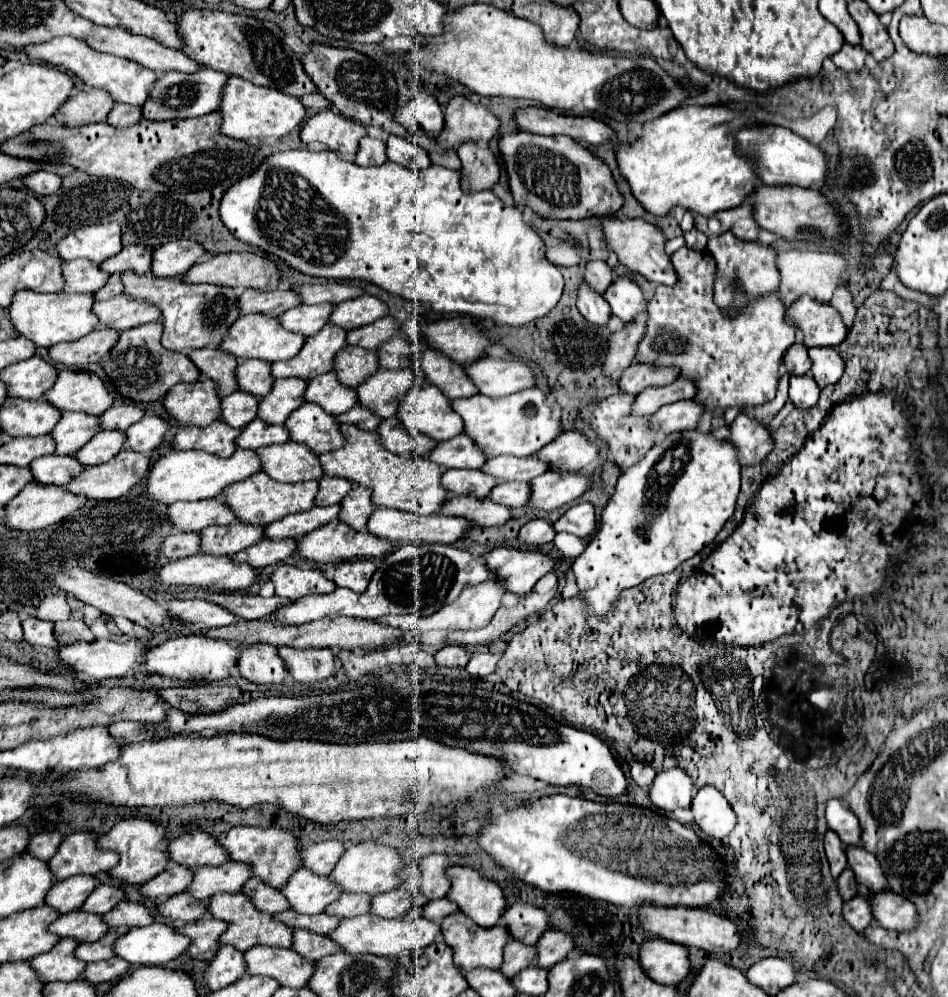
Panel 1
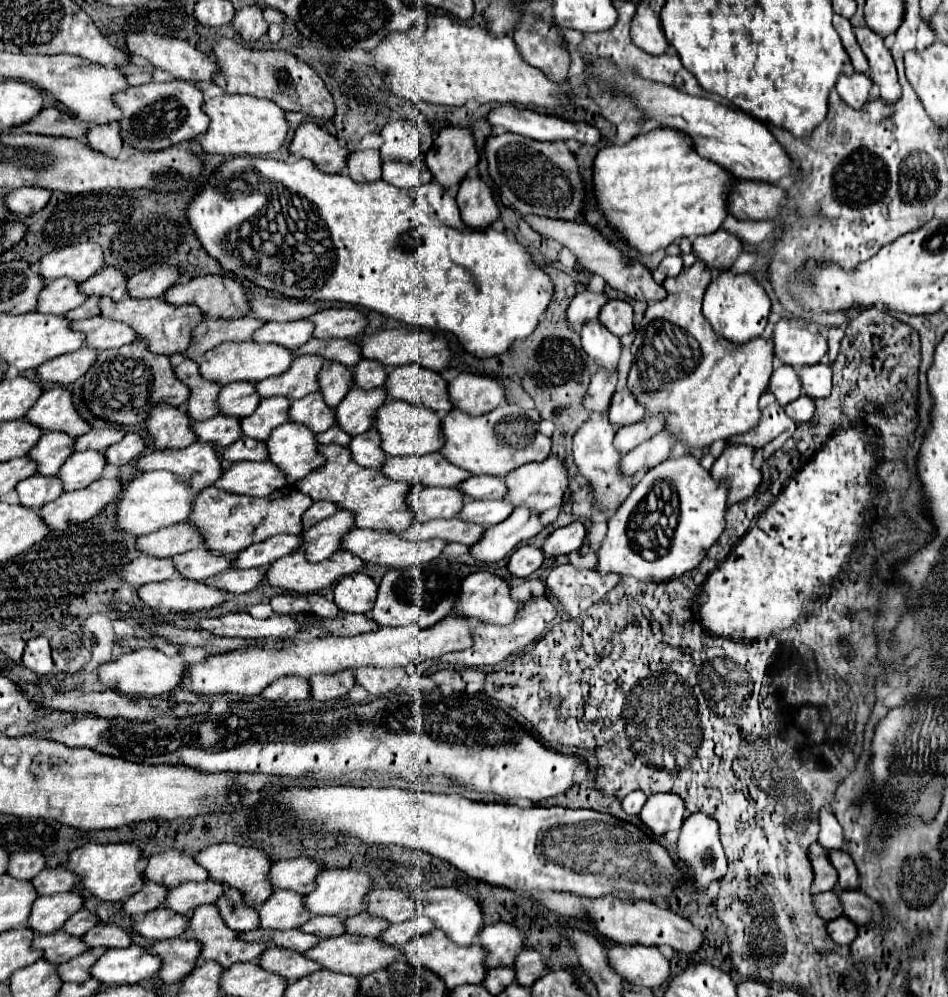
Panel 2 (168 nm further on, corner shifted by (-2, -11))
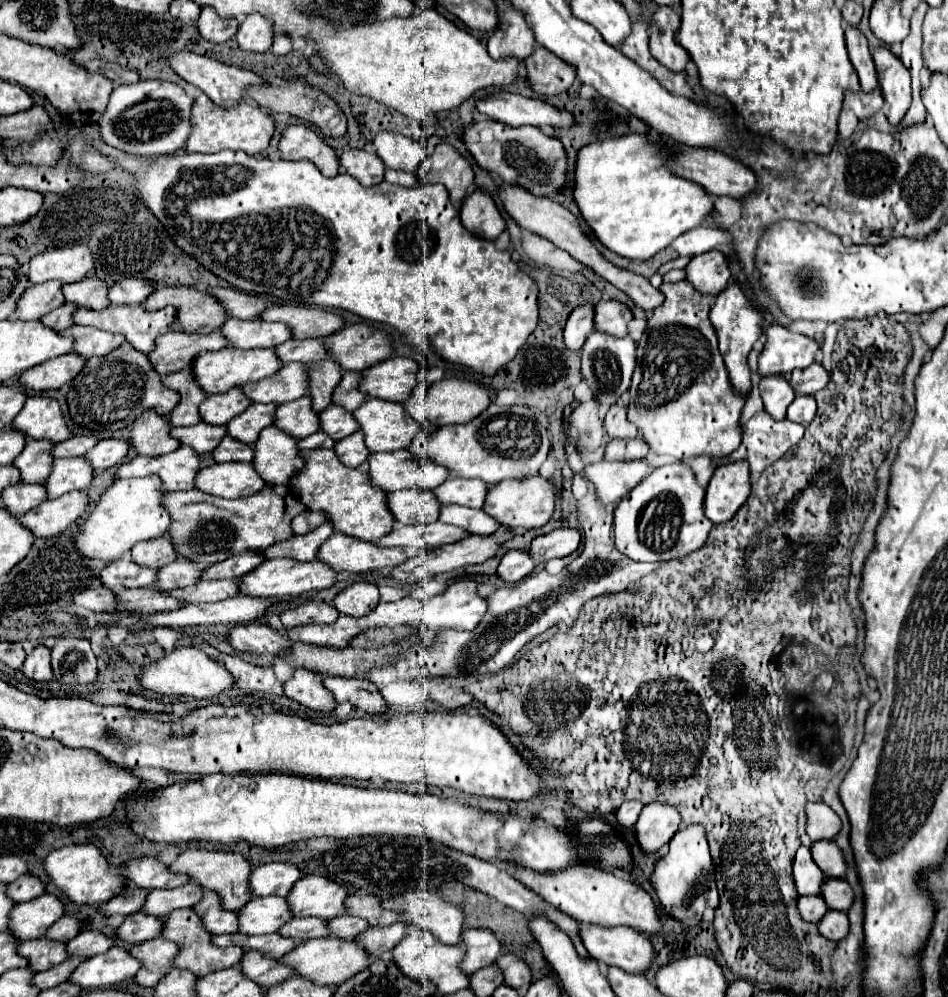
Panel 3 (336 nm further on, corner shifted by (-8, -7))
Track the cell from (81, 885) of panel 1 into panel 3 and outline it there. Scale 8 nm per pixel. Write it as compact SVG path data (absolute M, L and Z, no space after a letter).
M44 893L32 901L18 903L10 913L10 931L20 939L44 937L48 925L56 923L64 915L64 903L58 895Z

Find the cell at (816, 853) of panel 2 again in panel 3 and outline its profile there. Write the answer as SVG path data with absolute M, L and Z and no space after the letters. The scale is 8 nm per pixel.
M800 847L794 859L794 881L800 895L818 895L820 887L824 885L824 871L812 859L810 847Z

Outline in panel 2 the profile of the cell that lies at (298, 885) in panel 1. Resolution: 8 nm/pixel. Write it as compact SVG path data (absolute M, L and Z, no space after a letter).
M274 891L258 911L262 929L296 929L310 919L310 913L302 905L302 895L294 891Z

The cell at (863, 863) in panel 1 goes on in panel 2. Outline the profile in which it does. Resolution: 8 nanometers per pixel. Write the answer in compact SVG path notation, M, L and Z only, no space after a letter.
M830 849L828 857L830 857L830 865L838 873L838 887L840 889L858 889L858 871L856 871L850 855L842 849Z

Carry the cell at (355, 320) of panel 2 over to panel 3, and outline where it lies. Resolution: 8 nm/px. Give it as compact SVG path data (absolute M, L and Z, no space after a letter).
M272 305L270 309L260 315L264 321L282 321L292 327L292 333L296 339L308 339L308 337L328 337L340 331L346 321L342 315L330 309L318 309L318 307L304 307L304 305Z

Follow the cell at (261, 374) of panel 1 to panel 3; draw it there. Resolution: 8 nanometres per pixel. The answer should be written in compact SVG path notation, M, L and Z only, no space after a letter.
M234 387L232 391L210 395L200 405L200 413L202 419L210 425L226 425L230 419L244 413L250 403L252 401L244 395L244 391L240 387Z

